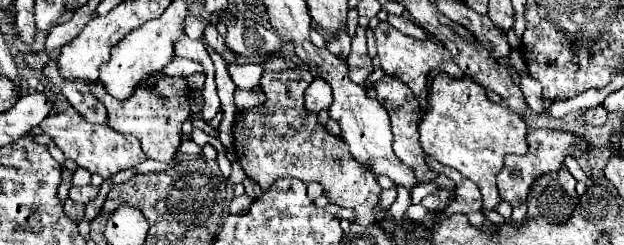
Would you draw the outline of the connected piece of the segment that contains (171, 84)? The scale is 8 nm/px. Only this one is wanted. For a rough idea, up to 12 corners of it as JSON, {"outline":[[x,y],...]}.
{"outline":[[154,76],[116,102],[96,84],[108,126],[140,140],[148,158],[168,162],[190,116],[188,82]]}

